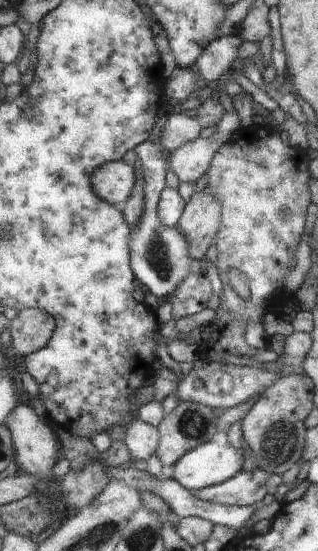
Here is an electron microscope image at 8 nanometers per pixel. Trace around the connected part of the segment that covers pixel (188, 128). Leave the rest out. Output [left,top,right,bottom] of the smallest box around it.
[162,113,202,152]

